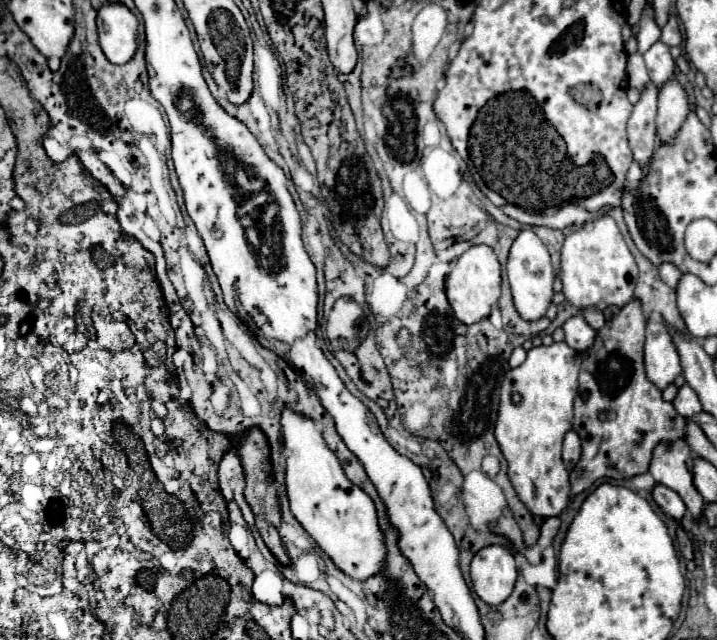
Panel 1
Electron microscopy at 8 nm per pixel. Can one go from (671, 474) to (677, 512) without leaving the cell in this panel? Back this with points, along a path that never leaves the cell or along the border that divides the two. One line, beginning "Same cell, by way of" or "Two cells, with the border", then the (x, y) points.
Two cells, with the border (656, 484), (669, 487), (671, 490), (677, 492), (677, 494), (681, 497), (681, 500), (683, 500), (683, 502), (685, 503), (686, 511)

